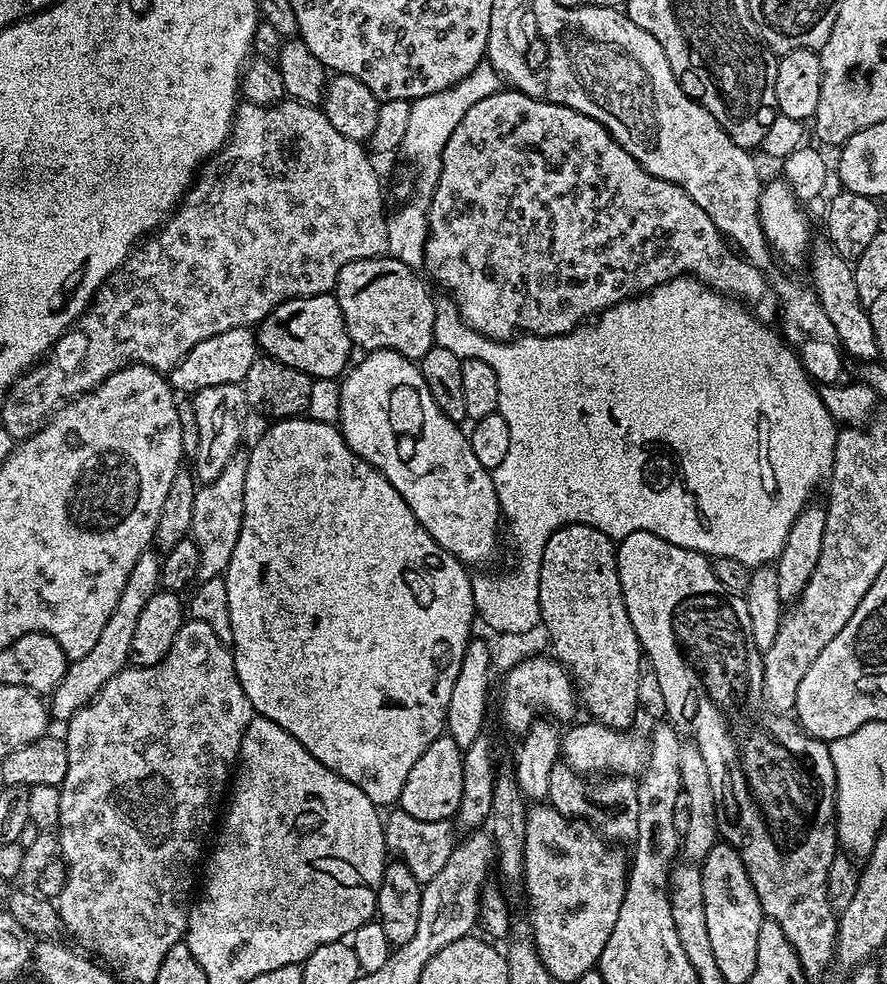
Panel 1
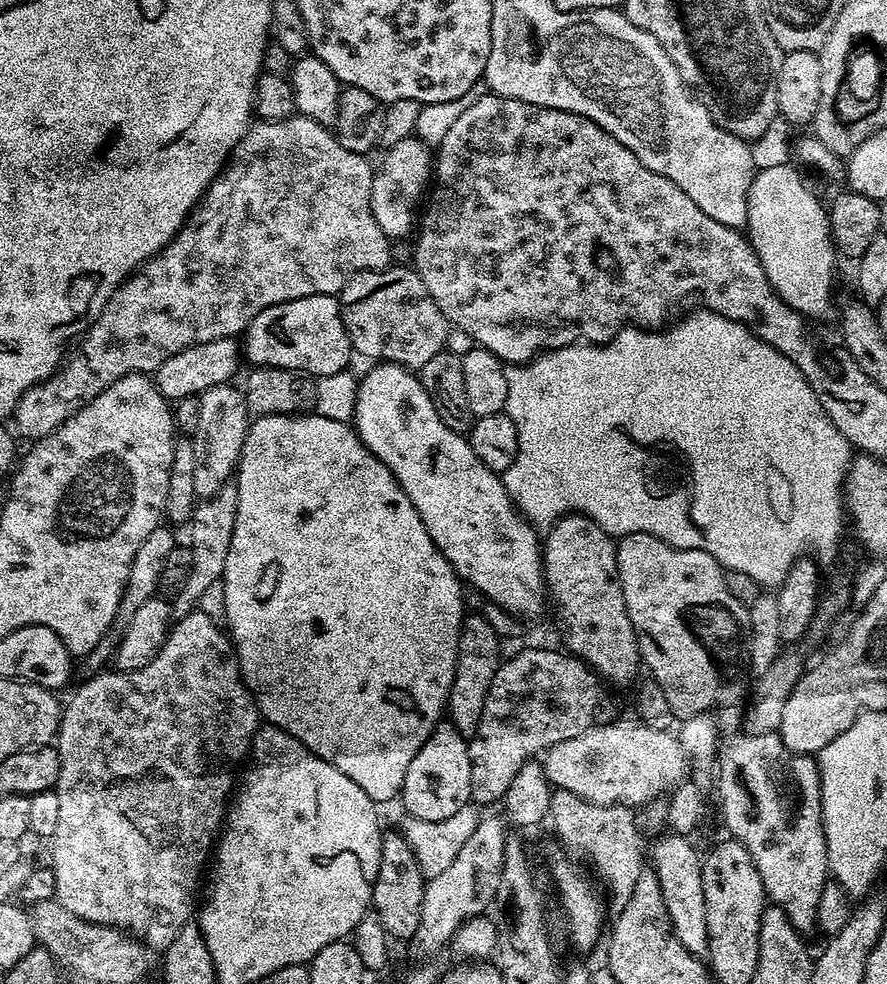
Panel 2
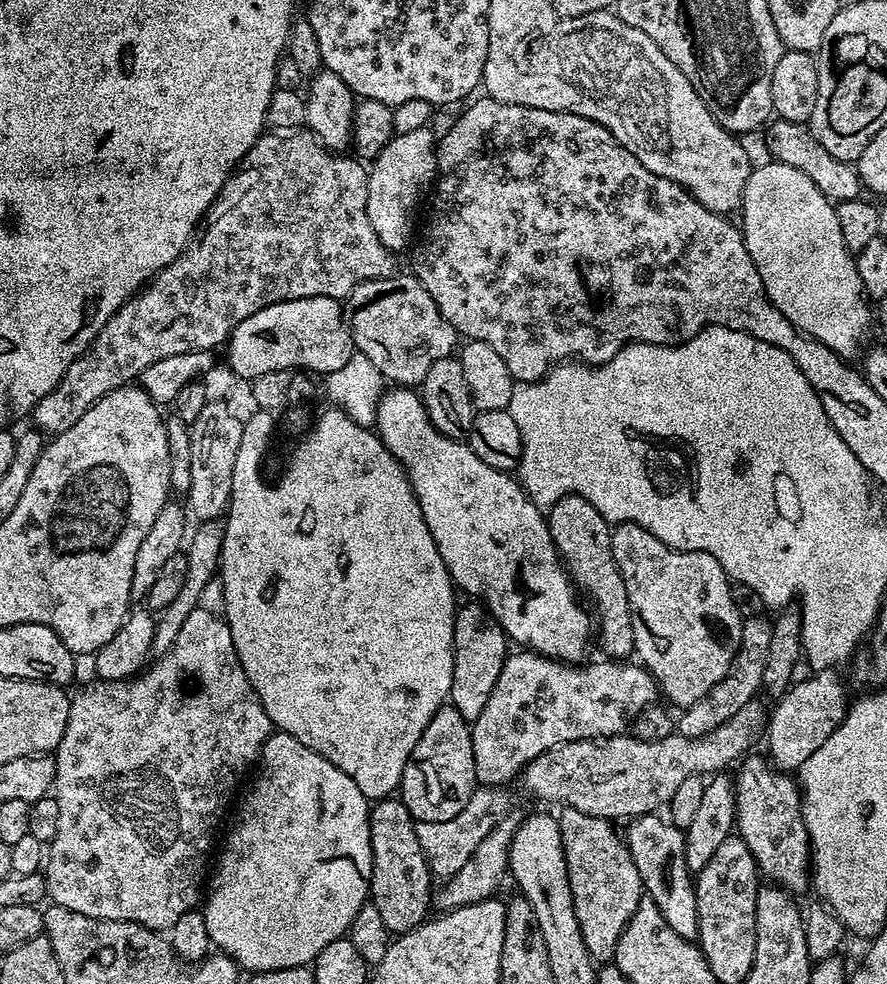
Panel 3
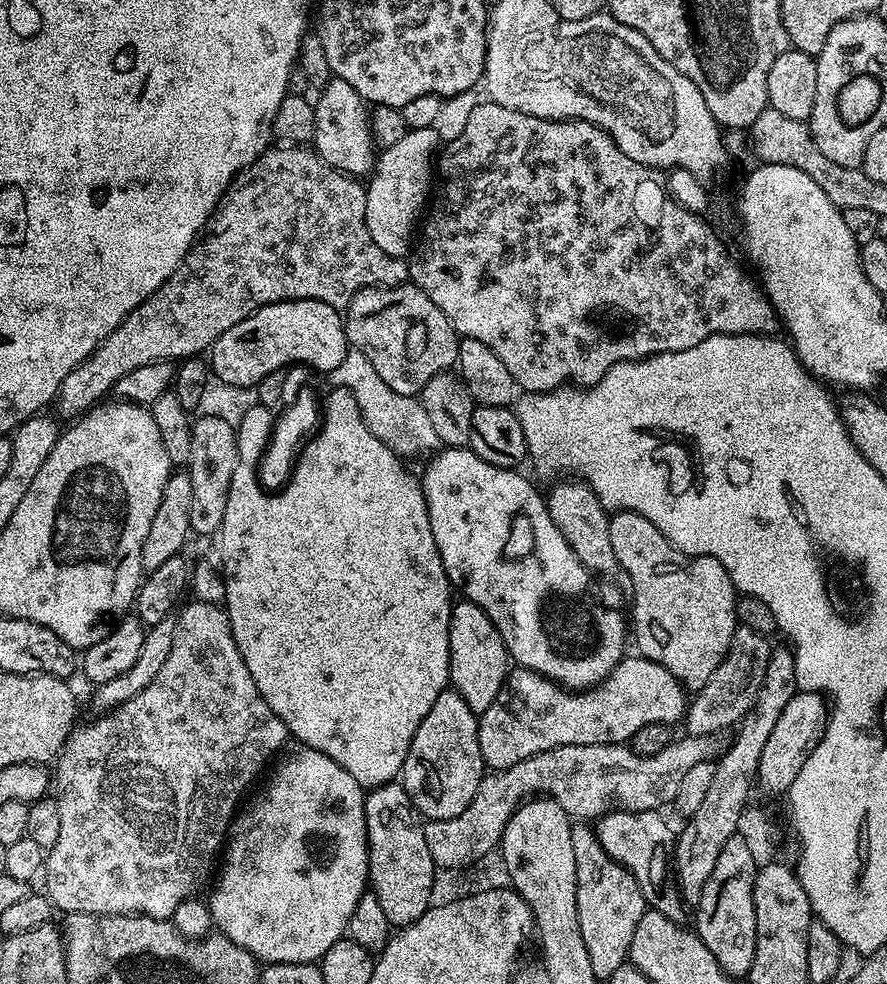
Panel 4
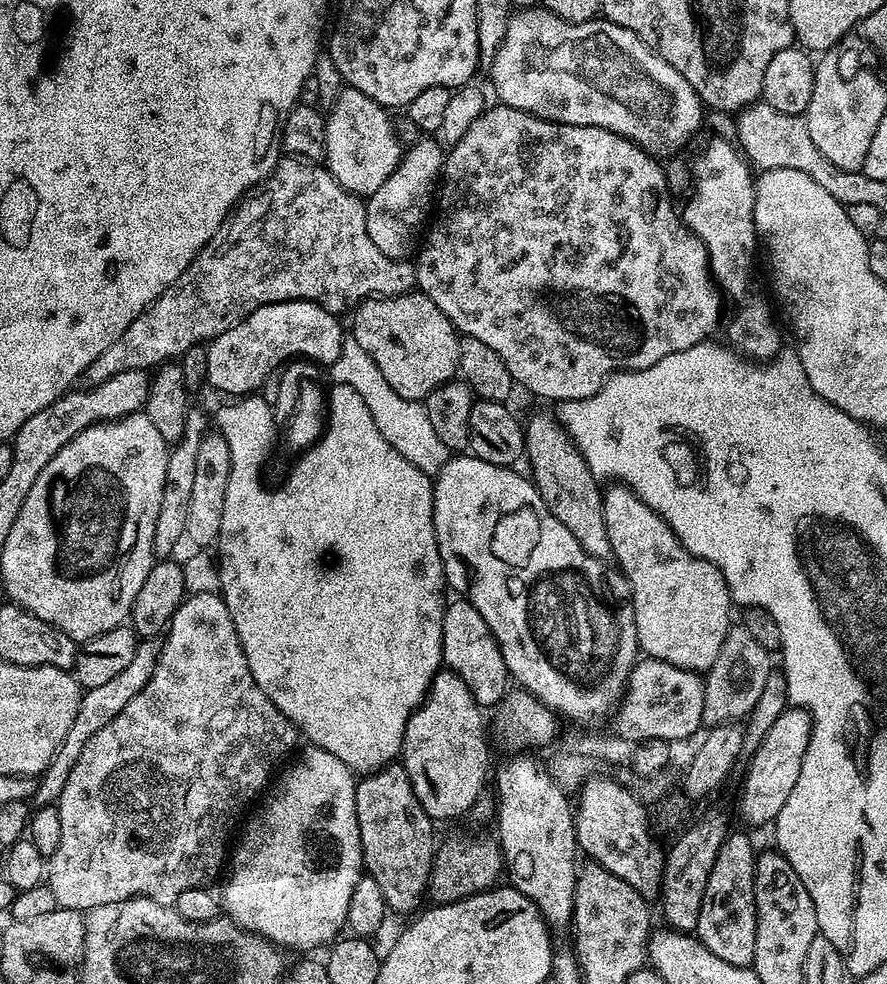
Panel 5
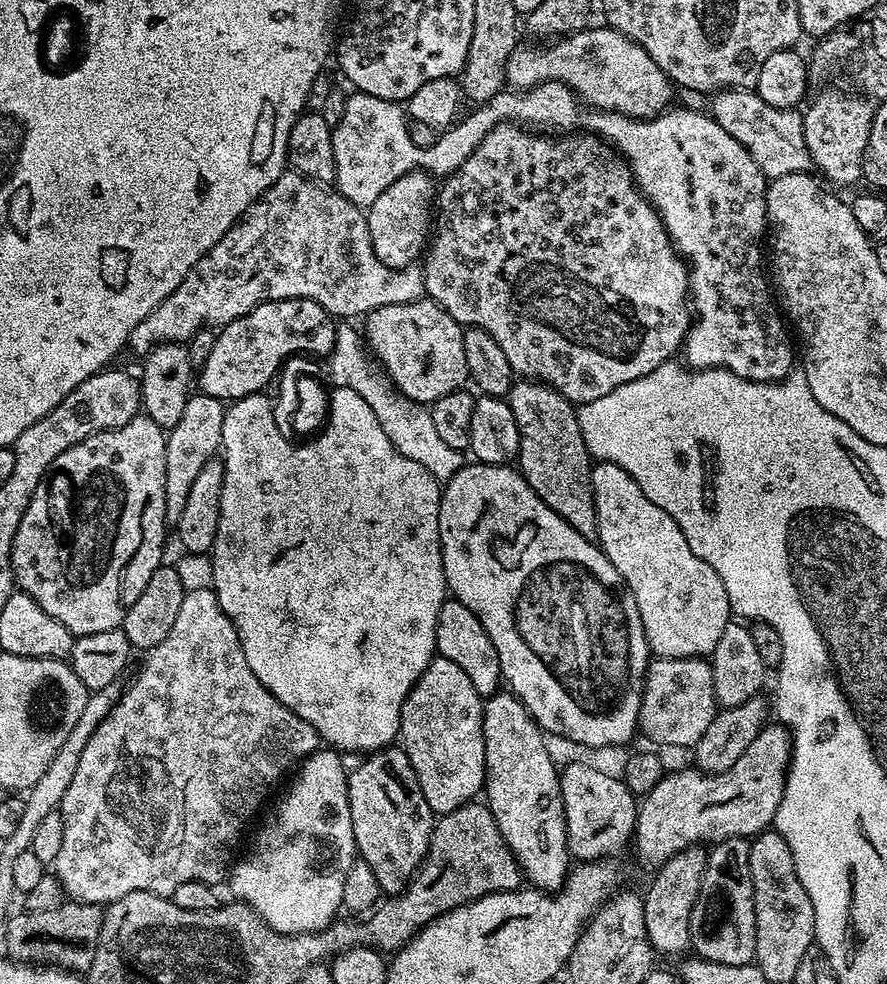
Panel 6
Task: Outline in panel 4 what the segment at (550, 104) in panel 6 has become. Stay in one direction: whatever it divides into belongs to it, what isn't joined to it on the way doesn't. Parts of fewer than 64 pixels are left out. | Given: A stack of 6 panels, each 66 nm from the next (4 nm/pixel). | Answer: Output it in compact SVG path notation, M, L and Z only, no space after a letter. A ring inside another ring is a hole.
M333 78L324 88L319 89L315 97L314 122L316 123L316 138L314 151L332 168L344 172L347 176L364 178L373 171L377 160L378 148L373 141L372 121L369 105L350 86L350 82L342 82Z

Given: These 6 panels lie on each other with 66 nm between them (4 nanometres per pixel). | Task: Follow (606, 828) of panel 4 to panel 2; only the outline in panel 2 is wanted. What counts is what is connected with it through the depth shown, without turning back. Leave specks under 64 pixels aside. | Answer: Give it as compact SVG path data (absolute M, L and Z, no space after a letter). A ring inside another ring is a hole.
M667 834L660 836L650 844L650 868L658 878L658 886L662 888L662 902L666 902L666 914L672 923L674 934L690 954L704 958L708 955L708 935L706 934L706 896L702 894L702 856L691 843L689 837Z

